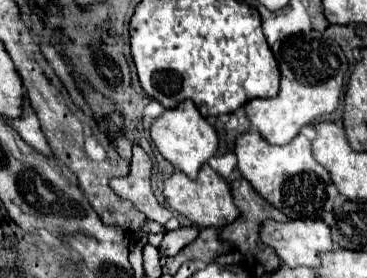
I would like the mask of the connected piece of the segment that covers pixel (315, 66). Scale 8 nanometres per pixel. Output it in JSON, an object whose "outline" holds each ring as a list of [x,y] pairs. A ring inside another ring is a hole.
{"outline":[[[321,32],[295,34],[271,46],[281,72],[281,90],[275,98],[253,98],[247,102],[245,112],[259,134],[271,144],[287,144],[299,130],[313,124],[315,118],[331,114],[339,108],[341,92],[347,80],[349,62],[337,40],[325,38]]]}

